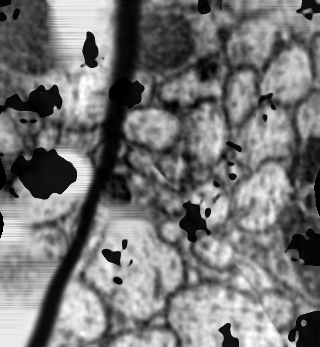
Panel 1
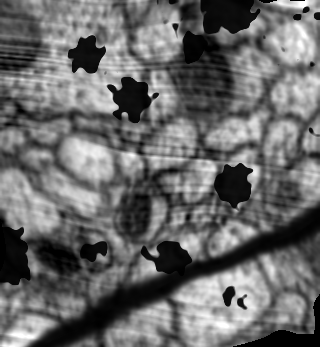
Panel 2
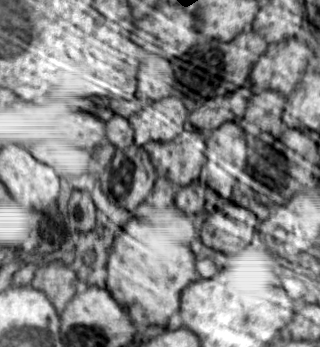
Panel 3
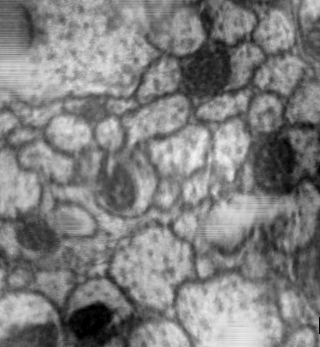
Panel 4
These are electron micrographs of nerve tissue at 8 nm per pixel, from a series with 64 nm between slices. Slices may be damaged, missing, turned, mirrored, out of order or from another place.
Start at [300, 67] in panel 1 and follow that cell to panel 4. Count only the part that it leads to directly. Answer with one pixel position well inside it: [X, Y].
[310, 107]

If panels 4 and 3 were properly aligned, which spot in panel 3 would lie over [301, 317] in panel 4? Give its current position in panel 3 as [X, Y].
[309, 298]

